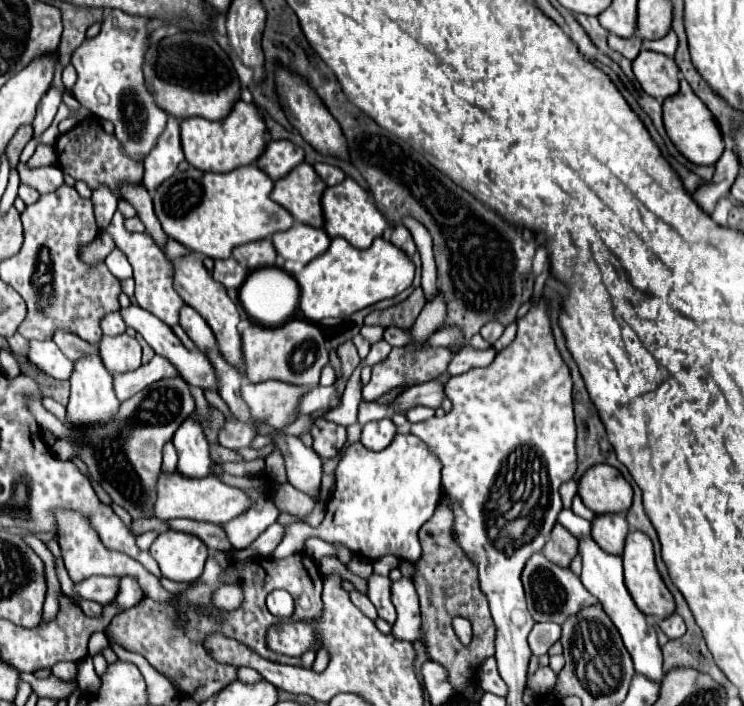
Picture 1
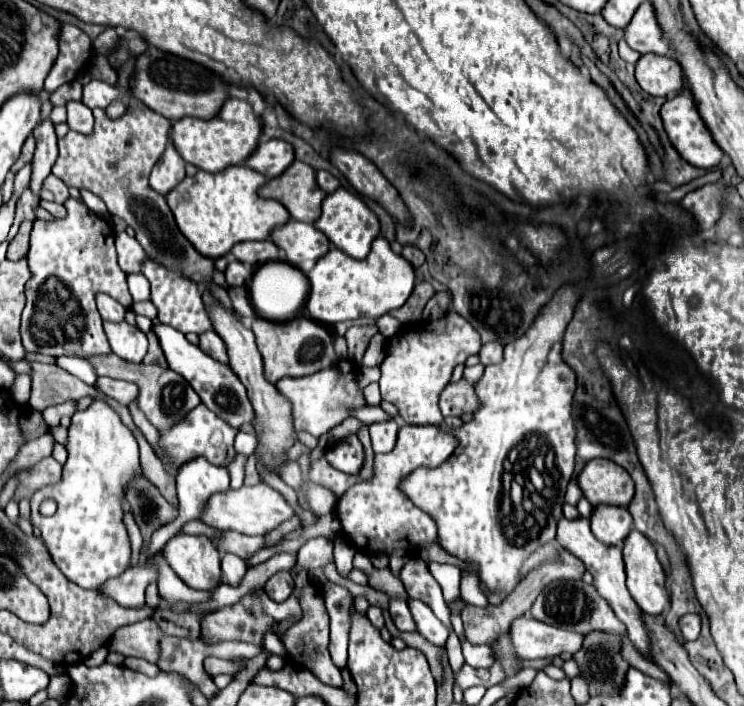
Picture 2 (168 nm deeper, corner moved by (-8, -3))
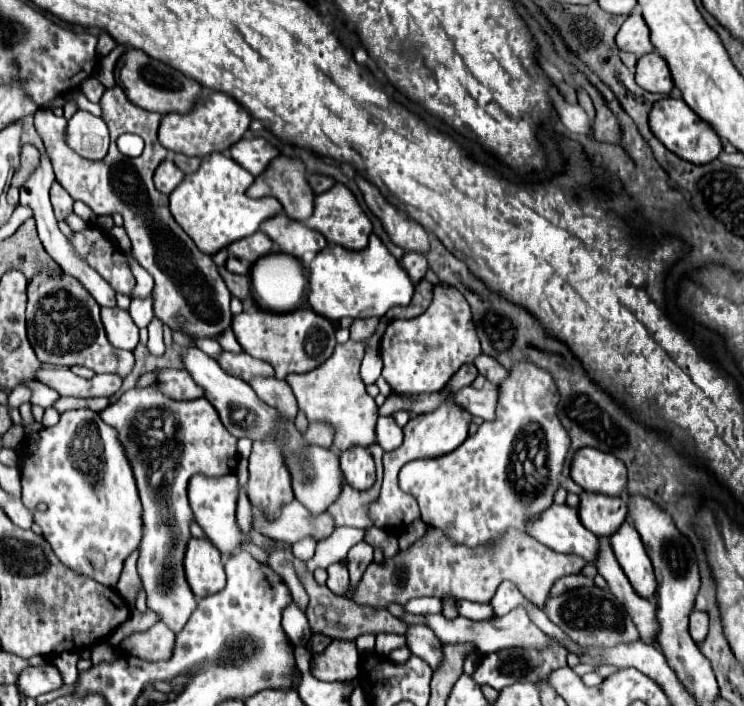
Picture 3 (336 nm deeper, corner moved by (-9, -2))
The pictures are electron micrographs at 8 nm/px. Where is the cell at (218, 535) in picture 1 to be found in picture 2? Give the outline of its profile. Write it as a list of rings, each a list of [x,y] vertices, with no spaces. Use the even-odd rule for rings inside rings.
[[[224,532],[224,536],[220,540],[216,540],[216,546],[220,552],[232,552],[240,558],[248,558],[250,554],[254,554],[254,550],[264,548],[266,538],[264,536],[246,536],[240,532]]]

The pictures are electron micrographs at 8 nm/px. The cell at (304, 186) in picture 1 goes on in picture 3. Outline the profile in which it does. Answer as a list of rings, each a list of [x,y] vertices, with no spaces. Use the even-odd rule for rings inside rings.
[[[279,155],[277,159],[273,159],[273,163],[267,167],[265,173],[261,173],[259,177],[255,177],[253,185],[247,189],[247,195],[249,197],[275,197],[285,213],[291,217],[291,219],[297,219],[297,221],[307,221],[315,209],[315,197],[313,197],[313,189],[309,187],[309,181],[307,181],[307,171],[305,171],[305,165],[301,159],[293,159],[293,157],[285,157],[285,155]]]

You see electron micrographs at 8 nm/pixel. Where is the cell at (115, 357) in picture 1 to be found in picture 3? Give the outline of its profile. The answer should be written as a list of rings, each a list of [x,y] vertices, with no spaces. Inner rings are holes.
[[[119,307],[113,309],[101,309],[101,319],[107,331],[107,339],[113,347],[133,351],[139,343],[139,327],[133,323],[131,315],[127,311],[121,311]]]

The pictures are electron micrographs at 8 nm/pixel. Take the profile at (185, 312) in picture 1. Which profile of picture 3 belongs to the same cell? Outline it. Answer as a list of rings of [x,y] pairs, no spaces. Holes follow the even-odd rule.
[[[221,351],[217,355],[217,363],[229,373],[235,375],[243,381],[249,381],[255,375],[265,375],[271,377],[273,375],[273,367],[269,367],[269,363],[261,361],[261,359],[253,359],[251,355],[247,355],[245,351],[241,353],[231,353],[231,351]]]

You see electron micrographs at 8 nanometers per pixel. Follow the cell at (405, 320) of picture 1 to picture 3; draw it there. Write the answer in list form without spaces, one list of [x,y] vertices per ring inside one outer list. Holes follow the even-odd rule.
[[[421,279],[421,283],[415,283],[415,293],[413,293],[411,303],[407,307],[389,309],[385,317],[389,321],[393,321],[393,319],[413,319],[429,307],[431,299],[433,299],[433,283],[429,283],[427,279]]]

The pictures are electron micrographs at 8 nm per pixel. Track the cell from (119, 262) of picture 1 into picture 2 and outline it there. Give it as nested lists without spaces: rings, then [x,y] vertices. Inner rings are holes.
[[[130,274],[128,286],[130,286],[130,294],[132,294],[134,302],[150,300],[150,282],[142,274]]]

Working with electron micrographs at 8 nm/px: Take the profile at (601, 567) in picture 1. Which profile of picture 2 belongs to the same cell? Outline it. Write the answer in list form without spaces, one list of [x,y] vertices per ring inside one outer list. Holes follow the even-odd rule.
[[[562,518],[558,522],[558,534],[556,534],[556,542],[568,550],[570,554],[574,554],[576,558],[580,558],[586,566],[586,570],[594,576],[594,586],[600,592],[600,596],[604,596],[604,600],[610,602],[612,610],[616,612],[616,616],[626,624],[628,628],[628,638],[632,640],[632,644],[646,656],[650,658],[650,640],[644,628],[644,620],[642,620],[642,610],[636,606],[636,602],[632,600],[628,588],[626,588],[626,572],[624,572],[624,562],[622,562],[622,548],[620,546],[608,546],[602,544],[600,540],[596,540],[596,536],[590,532],[590,522],[586,518]]]

